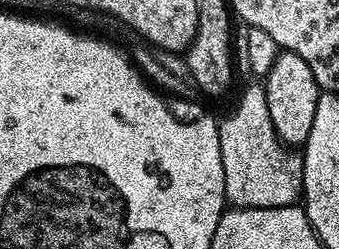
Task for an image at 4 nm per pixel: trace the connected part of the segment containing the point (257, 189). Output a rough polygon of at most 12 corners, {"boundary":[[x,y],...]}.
{"boundary":[[264,85],[218,121],[226,203],[303,195],[303,157],[280,140]]}

